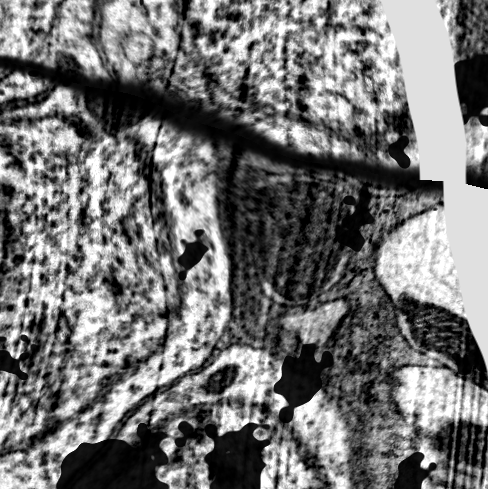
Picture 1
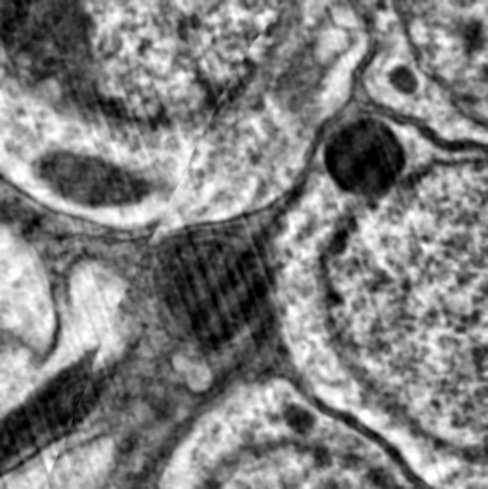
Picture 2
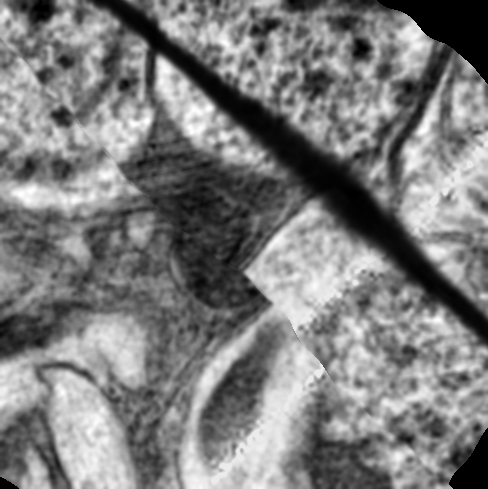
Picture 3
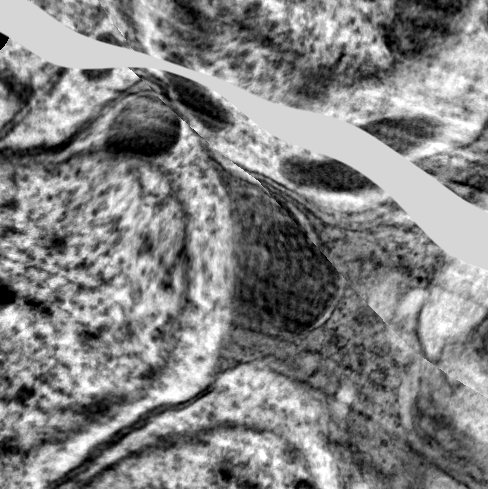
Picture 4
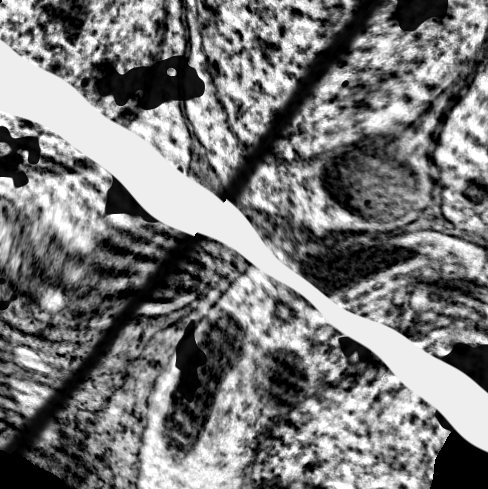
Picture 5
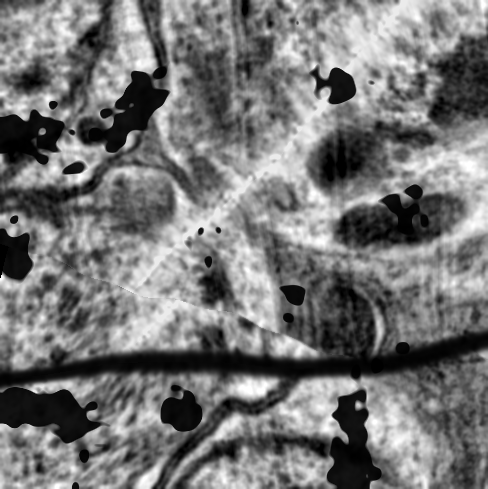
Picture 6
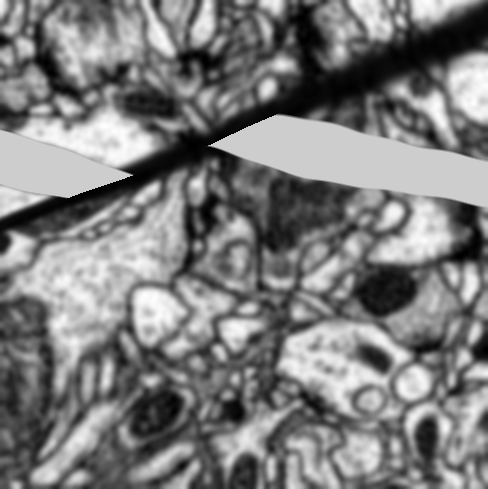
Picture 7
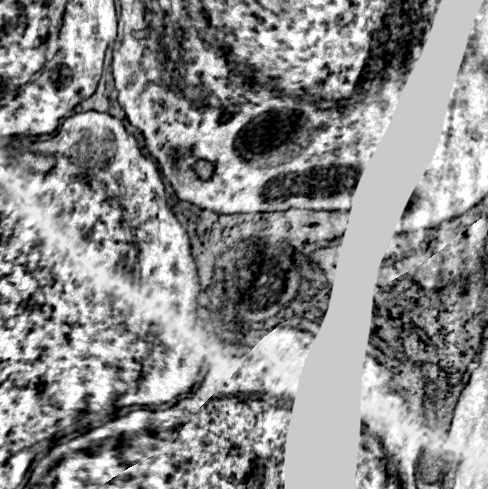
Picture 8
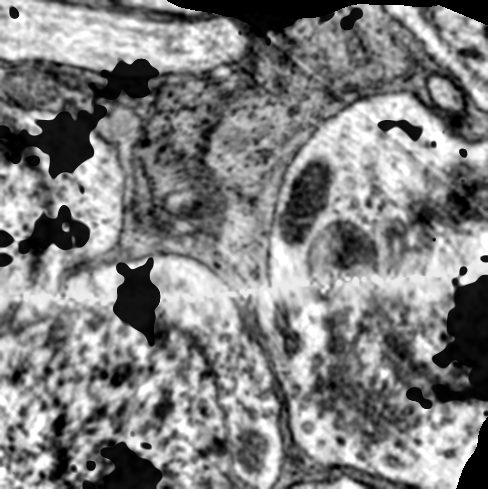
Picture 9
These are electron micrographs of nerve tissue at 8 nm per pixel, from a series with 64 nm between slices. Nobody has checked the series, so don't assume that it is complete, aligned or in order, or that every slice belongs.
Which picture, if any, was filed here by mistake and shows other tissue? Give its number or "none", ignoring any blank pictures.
7

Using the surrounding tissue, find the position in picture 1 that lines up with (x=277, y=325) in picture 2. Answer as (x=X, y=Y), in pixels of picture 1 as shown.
(x=241, y=287)

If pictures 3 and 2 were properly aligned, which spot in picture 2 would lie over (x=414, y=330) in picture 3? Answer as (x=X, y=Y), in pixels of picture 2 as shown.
(x=215, y=29)

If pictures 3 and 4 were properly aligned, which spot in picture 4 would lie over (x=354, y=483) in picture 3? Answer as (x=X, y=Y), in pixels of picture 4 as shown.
(x=410, y=13)

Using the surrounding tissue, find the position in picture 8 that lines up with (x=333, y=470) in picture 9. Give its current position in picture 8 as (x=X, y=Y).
(x=117, y=58)

